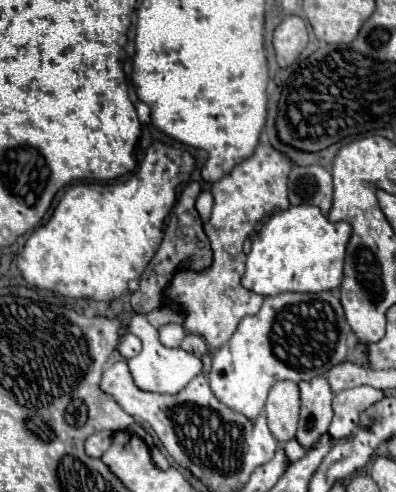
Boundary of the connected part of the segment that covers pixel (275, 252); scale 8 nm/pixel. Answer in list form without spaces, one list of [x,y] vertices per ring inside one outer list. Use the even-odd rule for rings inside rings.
[[[312,204],[290,206],[284,212],[276,212],[264,222],[256,240],[252,240],[242,286],[262,296],[276,296],[282,292],[332,292],[342,284],[344,254],[351,232],[347,222],[328,222]]]

